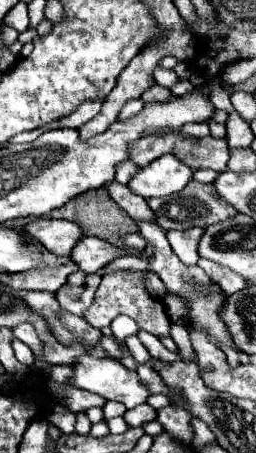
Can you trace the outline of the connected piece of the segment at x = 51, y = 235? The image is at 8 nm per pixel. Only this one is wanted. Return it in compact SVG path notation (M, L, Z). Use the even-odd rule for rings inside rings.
M38 218L34 222L28 222L24 230L58 256L68 256L74 244L82 238L82 232L74 222L54 218Z

